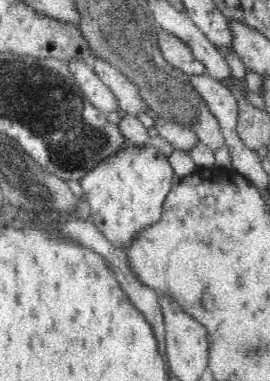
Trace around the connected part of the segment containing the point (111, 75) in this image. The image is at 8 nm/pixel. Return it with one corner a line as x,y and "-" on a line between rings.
96,56
89,63
92,65
96,75
118,99
121,105
120,111
124,110
126,114
137,116
138,113
145,113
149,109
149,106
140,96
140,92
138,92
138,86
128,80
117,66
108,61
108,59

